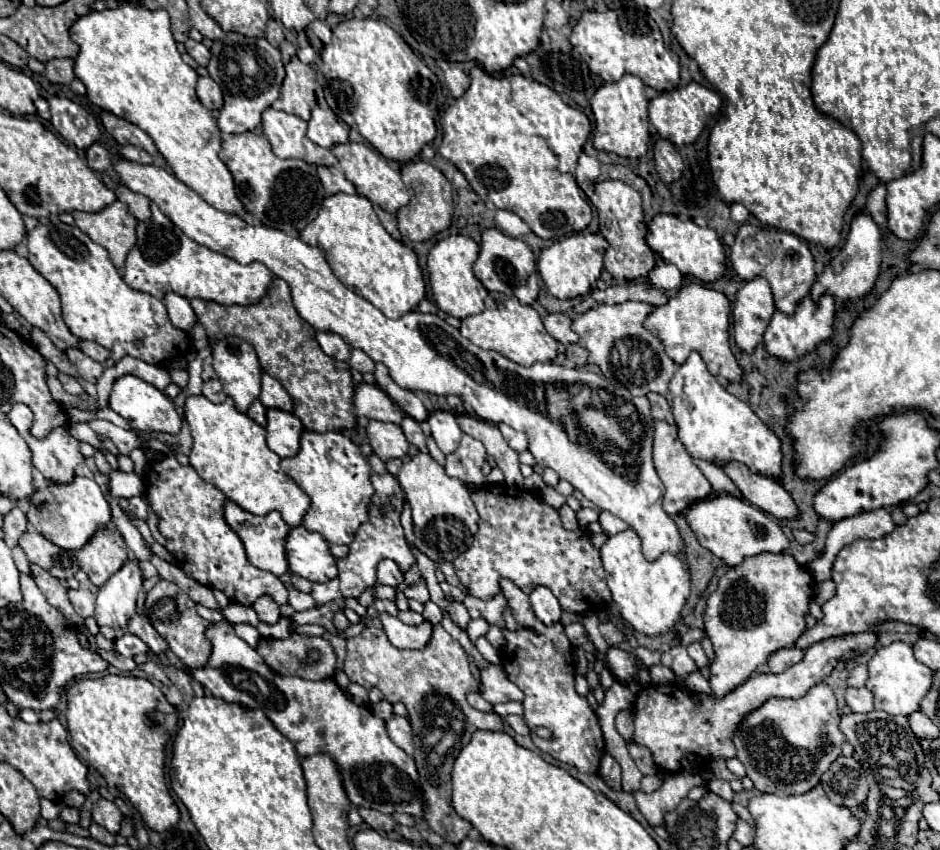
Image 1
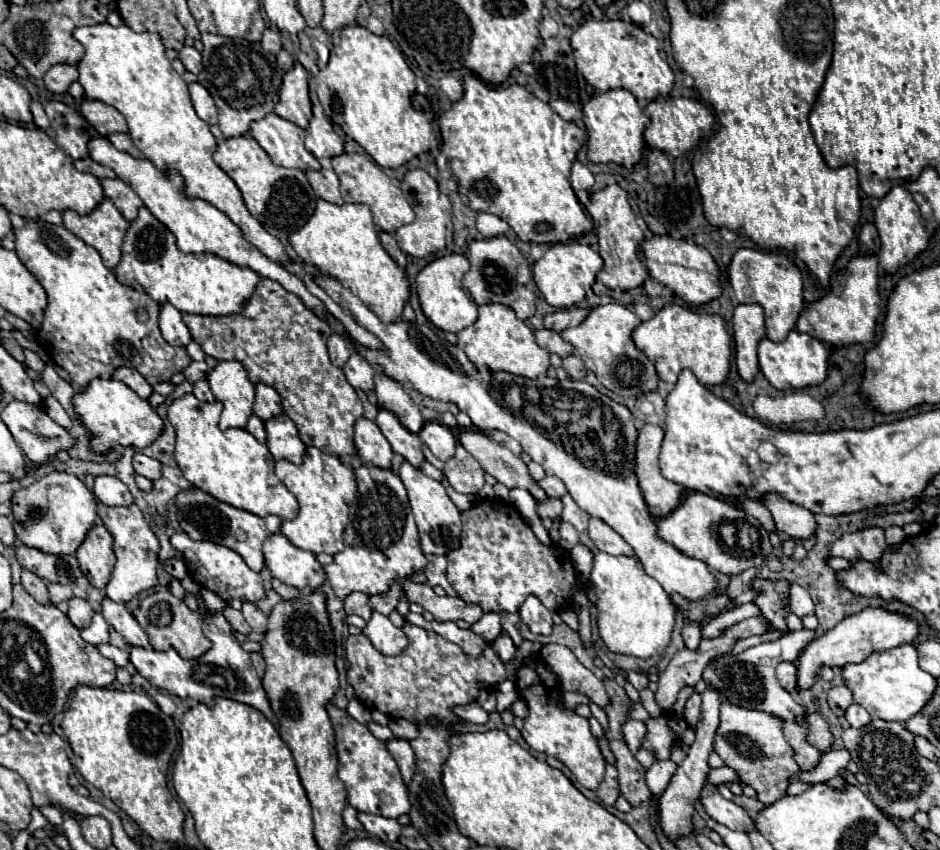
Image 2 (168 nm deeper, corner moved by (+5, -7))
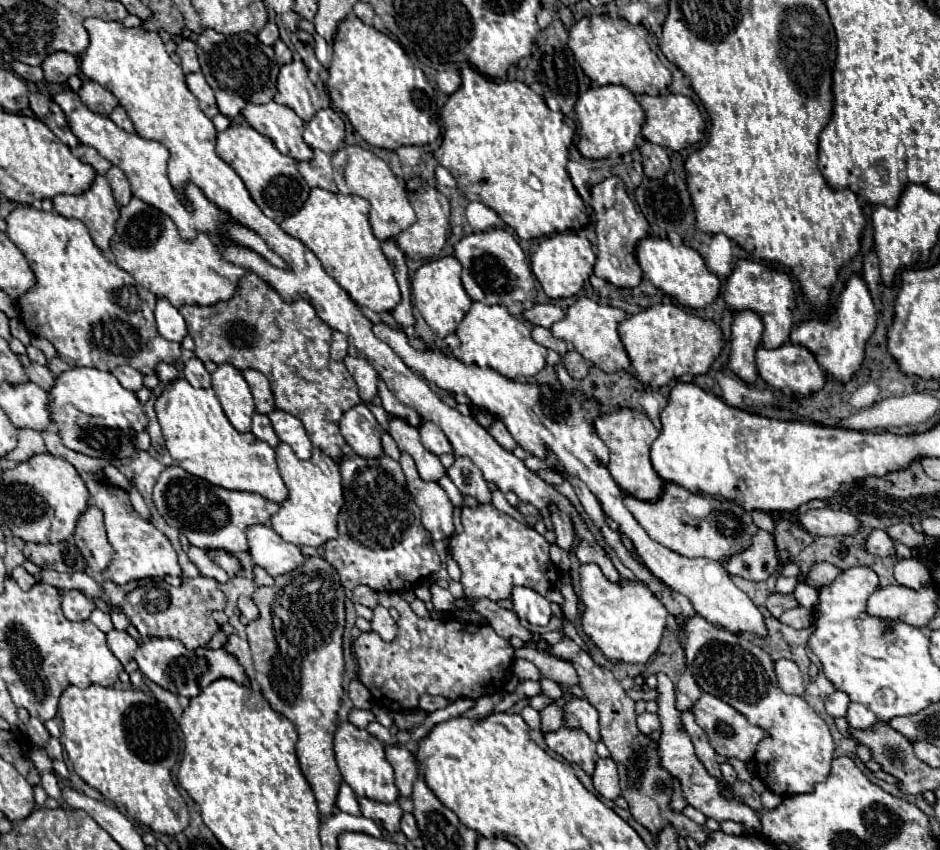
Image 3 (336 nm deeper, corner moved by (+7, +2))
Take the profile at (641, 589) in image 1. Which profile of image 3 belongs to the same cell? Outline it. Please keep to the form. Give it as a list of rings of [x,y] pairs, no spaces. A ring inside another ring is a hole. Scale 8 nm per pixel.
[[[598,565],[580,567],[580,599],[584,603],[582,631],[612,663],[646,663],[658,649],[668,611],[644,585],[630,581],[610,583]]]

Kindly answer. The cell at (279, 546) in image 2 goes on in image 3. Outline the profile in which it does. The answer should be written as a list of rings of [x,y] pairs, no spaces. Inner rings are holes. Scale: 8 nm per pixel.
[[[250,525],[246,529],[246,537],[248,537],[248,553],[254,565],[262,567],[272,577],[290,573],[292,569],[304,563],[304,555],[300,553],[300,549],[284,541],[268,525]]]

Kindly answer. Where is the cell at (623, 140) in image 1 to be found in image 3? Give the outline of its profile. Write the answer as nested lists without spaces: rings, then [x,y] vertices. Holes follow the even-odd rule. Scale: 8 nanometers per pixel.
[[[604,85],[586,91],[576,103],[576,117],[580,123],[578,151],[586,159],[604,159],[612,153],[630,153],[636,145],[636,135],[644,125],[644,111],[634,99],[632,91],[622,85]]]

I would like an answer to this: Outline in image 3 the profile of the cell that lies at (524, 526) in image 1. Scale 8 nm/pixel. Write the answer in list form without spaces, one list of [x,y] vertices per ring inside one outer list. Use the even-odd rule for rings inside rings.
[[[478,505],[478,509],[462,509],[464,531],[448,539],[448,551],[462,571],[462,587],[466,597],[476,599],[510,599],[510,591],[516,585],[530,587],[540,595],[546,595],[560,577],[560,569],[548,555],[548,541],[534,529],[524,527],[514,517],[498,511],[494,505]]]

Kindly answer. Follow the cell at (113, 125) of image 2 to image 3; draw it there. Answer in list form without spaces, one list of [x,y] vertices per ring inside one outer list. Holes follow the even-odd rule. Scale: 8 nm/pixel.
[[[86,81],[78,93],[80,93],[82,101],[92,111],[96,111],[100,115],[106,115],[106,117],[118,105],[118,99],[108,89],[104,89],[100,83],[96,83],[96,81]]]

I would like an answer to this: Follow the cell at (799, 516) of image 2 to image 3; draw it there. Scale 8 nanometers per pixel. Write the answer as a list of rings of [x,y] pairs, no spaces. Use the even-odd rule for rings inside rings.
[[[812,509],[804,515],[798,515],[800,525],[812,533],[812,535],[824,535],[824,537],[838,537],[838,535],[856,535],[860,531],[862,521],[844,511],[836,509]]]

